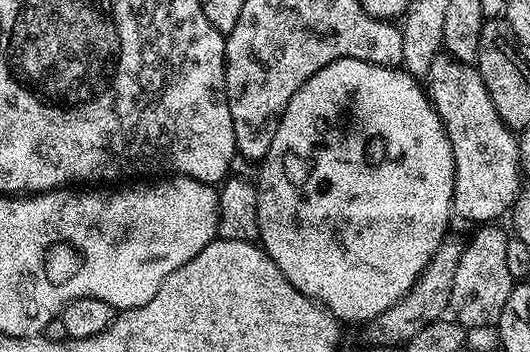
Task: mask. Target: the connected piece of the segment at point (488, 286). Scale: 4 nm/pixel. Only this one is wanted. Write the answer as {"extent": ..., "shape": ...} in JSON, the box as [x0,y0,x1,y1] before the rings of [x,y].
{"extent":[450,223,514,331],"shape":[[[488,223],[477,228],[480,230],[472,238],[467,238],[462,259],[458,259],[458,271],[454,271],[450,309],[455,320],[468,331],[495,326],[502,315],[502,307],[506,307],[506,299],[510,299],[514,278],[510,275],[510,267],[506,267],[509,234],[503,233],[500,227],[499,224]]]}

